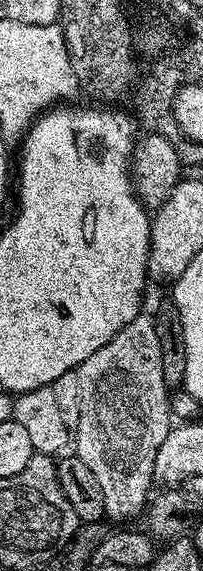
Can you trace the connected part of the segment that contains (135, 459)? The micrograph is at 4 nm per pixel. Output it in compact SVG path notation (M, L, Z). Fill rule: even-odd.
M141 314L76 370L80 382L76 456L88 464L100 483L106 518L114 524L129 523L129 518L139 517L146 510L152 494L150 485L156 482L156 452L172 429L171 391L166 390L161 342L153 317Z

